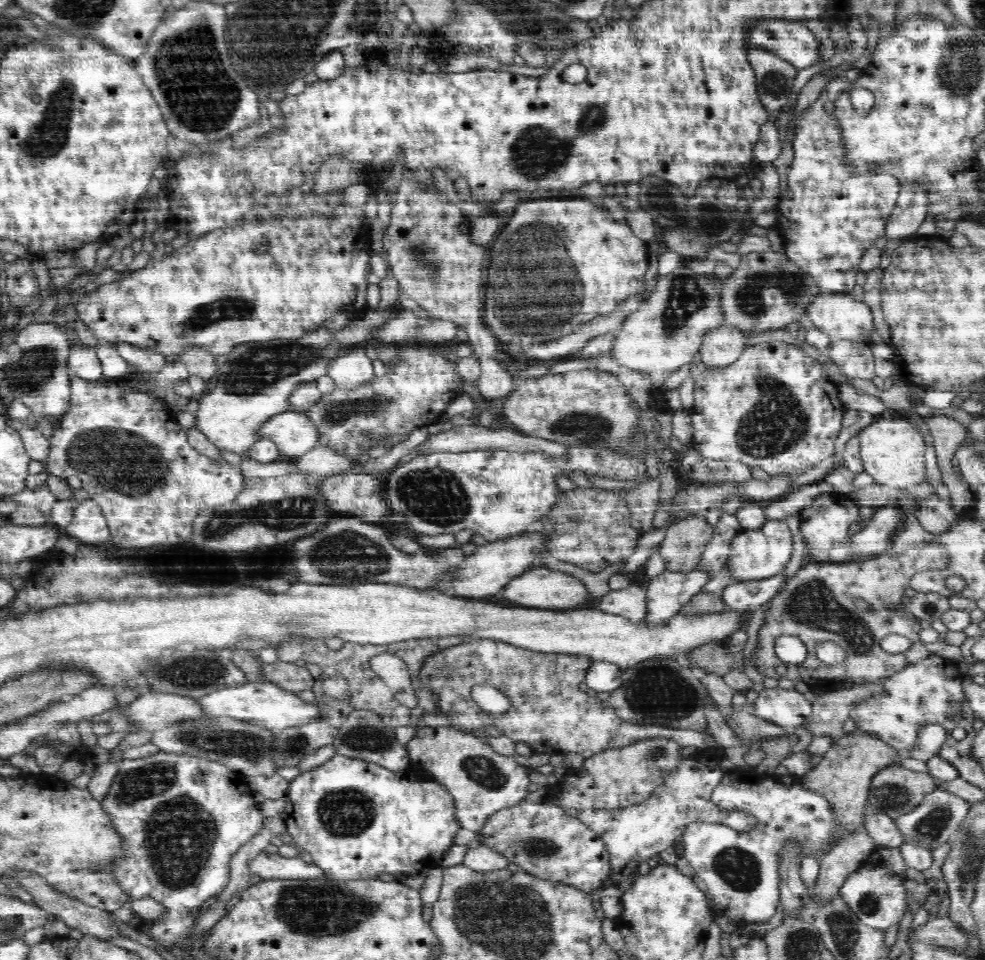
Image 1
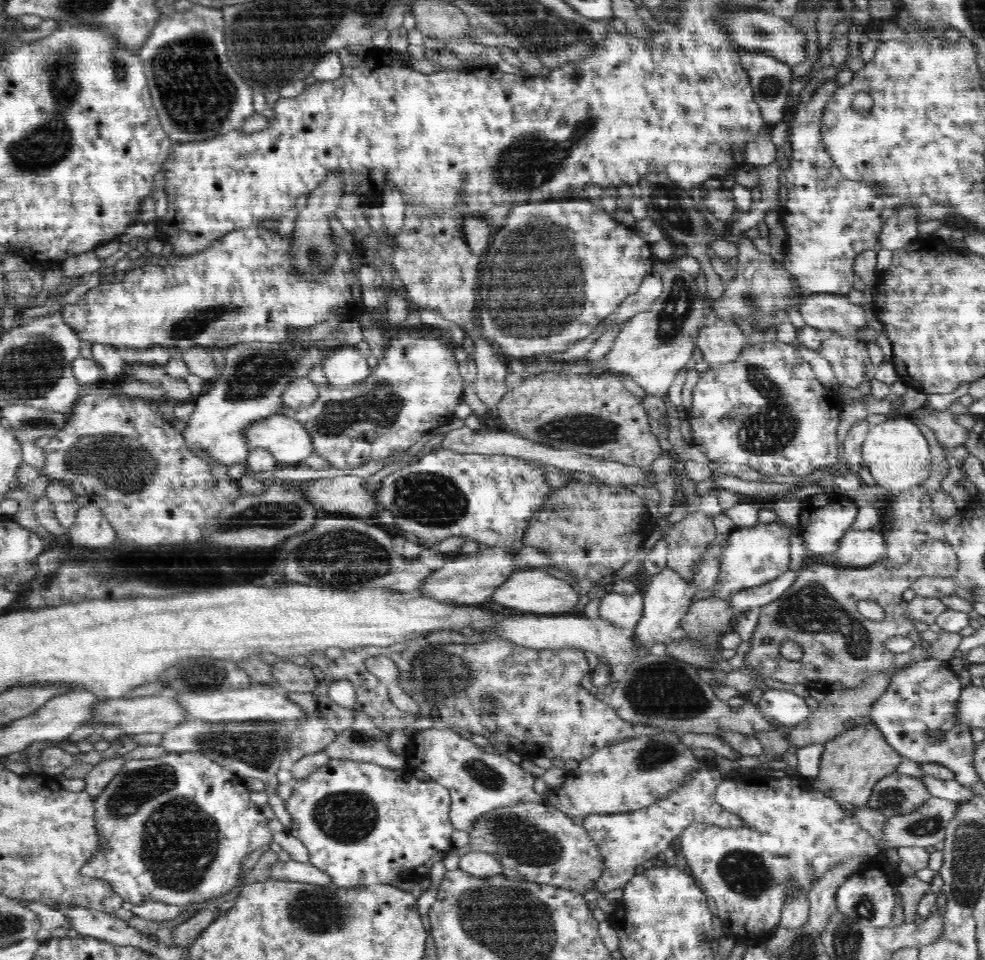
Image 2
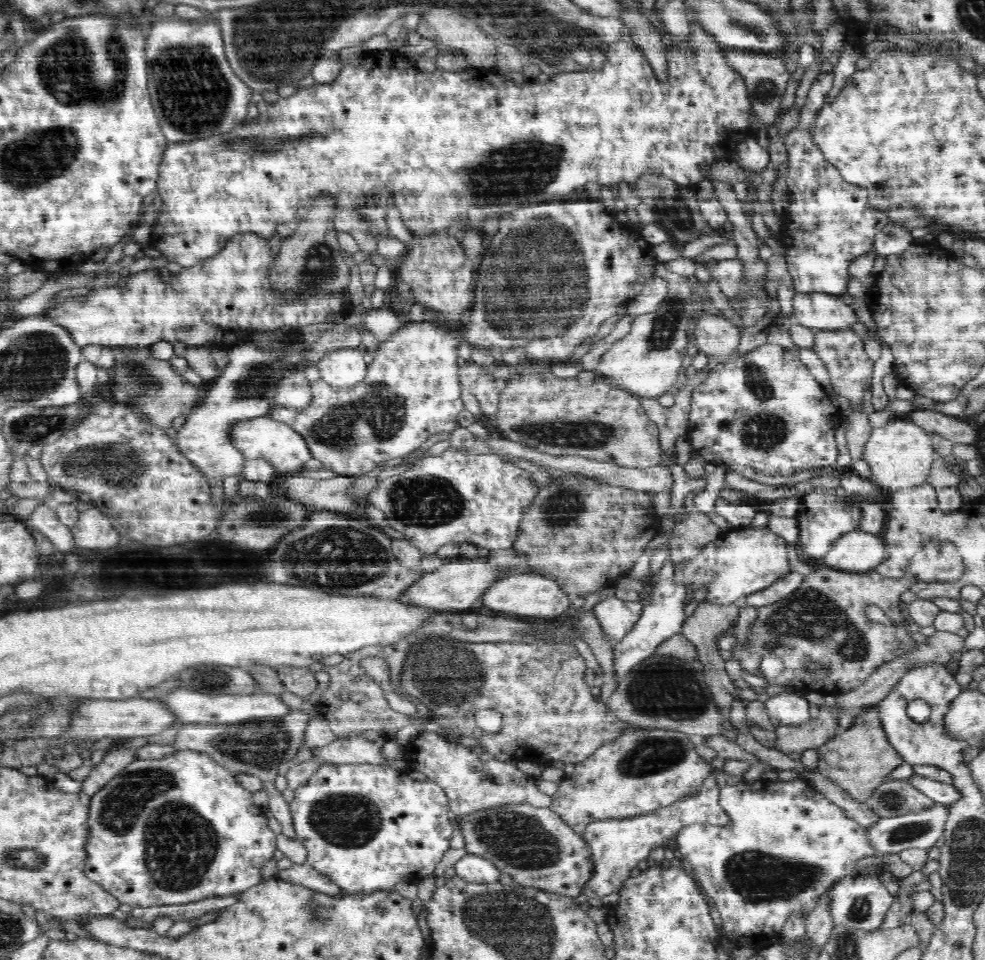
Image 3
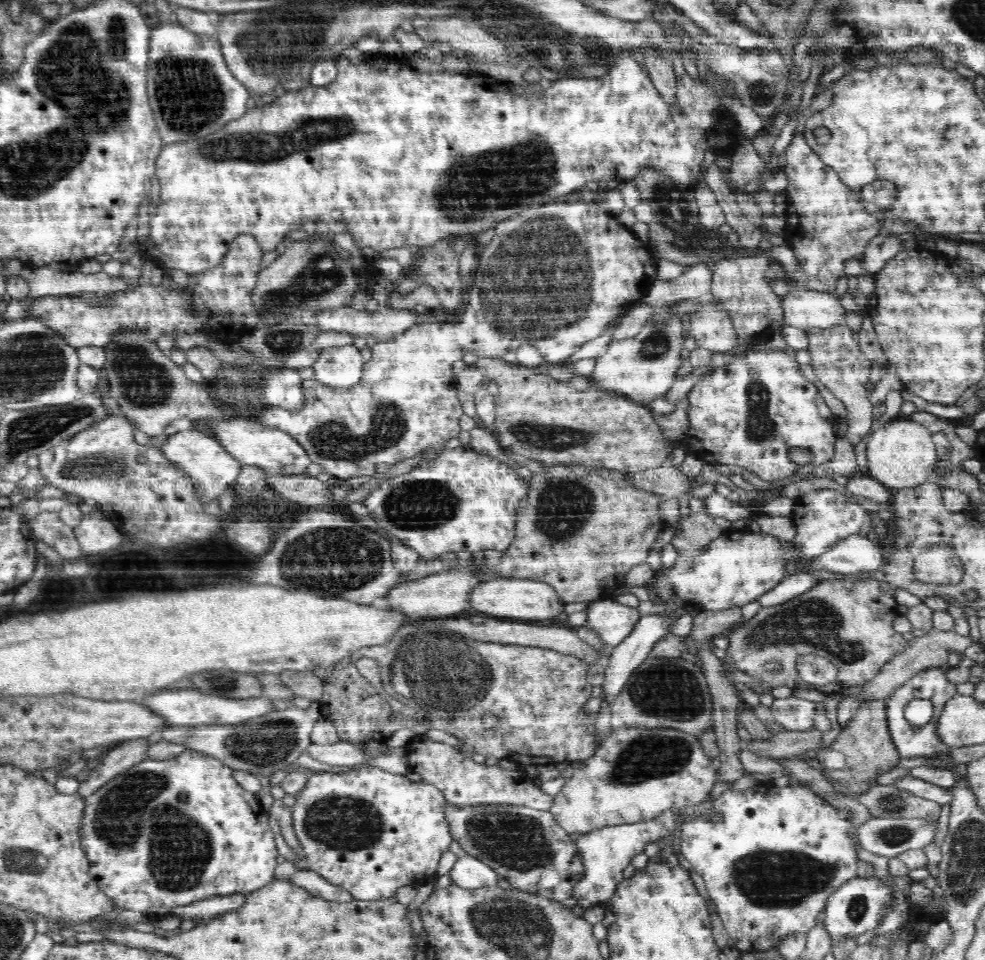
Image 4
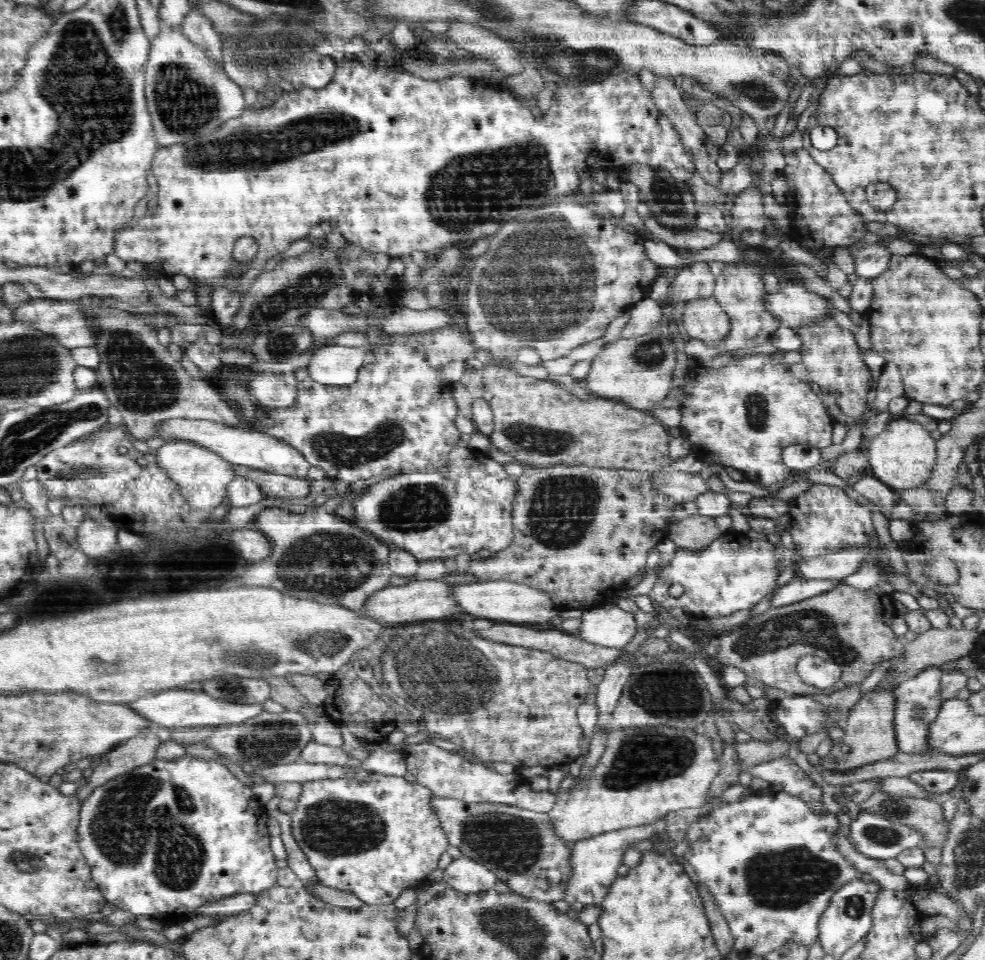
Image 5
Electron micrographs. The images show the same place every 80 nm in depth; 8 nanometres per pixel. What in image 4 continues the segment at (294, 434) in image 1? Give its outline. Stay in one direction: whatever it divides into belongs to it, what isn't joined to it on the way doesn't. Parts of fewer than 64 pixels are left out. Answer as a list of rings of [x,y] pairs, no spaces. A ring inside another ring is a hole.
[[[236,417],[230,420],[212,421],[205,428],[224,450],[233,456],[243,466],[257,466],[266,474],[271,475],[300,475],[305,474],[311,463],[307,452],[292,436],[277,428],[266,428],[254,418]]]

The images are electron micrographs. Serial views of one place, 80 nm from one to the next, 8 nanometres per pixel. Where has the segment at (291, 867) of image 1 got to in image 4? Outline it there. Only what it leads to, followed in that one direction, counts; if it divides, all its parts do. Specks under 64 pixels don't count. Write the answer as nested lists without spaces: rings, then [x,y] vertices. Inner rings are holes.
[[[298,871],[293,874],[290,882],[296,886],[302,887],[308,892],[311,892],[313,896],[319,896],[324,900],[330,902],[354,902],[355,898],[347,890],[344,890],[340,886],[334,886],[330,882],[326,881],[318,873],[314,871]]]

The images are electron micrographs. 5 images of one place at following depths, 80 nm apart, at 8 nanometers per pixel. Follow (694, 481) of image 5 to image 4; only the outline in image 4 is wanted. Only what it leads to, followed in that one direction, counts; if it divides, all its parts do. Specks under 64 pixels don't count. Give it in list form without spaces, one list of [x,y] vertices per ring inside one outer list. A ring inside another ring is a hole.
[[[670,459],[658,468],[641,469],[638,472],[625,472],[625,474],[634,487],[670,498],[682,498],[684,494],[691,496],[693,490],[690,485],[694,479],[689,479],[680,469],[673,467]]]

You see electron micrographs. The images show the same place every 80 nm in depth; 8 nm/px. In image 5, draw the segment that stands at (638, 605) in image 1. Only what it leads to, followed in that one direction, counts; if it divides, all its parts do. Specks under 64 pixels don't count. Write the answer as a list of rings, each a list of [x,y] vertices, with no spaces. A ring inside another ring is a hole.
[[[599,605],[583,611],[581,626],[578,636],[590,644],[598,644],[608,648],[624,648],[638,631],[638,625],[634,620],[634,614],[624,612],[619,605]]]

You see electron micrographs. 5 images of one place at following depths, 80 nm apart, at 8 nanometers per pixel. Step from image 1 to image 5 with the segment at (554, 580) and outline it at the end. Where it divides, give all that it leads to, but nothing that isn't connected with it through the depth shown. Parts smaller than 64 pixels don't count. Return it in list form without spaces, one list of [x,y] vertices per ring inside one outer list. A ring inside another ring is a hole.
[[[472,580],[470,583],[456,585],[451,593],[459,606],[459,612],[466,612],[476,618],[529,624],[549,622],[558,613],[549,594],[538,590],[537,587],[509,580]]]

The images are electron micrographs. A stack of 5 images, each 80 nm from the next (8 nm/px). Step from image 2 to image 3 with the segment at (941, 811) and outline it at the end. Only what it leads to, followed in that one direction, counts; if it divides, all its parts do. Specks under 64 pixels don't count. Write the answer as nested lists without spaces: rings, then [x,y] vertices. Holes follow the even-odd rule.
[[[935,803],[930,809],[909,813],[900,817],[880,818],[876,824],[866,829],[866,836],[870,846],[876,850],[878,855],[896,854],[902,850],[913,848],[927,849],[938,842],[938,838],[945,831],[948,818],[948,807]]]

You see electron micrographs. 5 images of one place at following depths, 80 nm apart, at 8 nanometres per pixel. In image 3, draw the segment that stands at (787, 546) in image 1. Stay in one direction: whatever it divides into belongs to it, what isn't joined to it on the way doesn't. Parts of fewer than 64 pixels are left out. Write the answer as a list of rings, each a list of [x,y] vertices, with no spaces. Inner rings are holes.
[[[744,526],[721,535],[714,542],[706,545],[698,556],[674,566],[673,581],[678,586],[688,589],[690,593],[703,586],[707,592],[704,601],[708,604],[729,605],[734,604],[740,598],[746,598],[746,596],[758,592],[758,590],[764,590],[766,586],[772,586],[774,582],[790,571],[786,554],[786,540],[774,535],[767,526],[758,528]]]

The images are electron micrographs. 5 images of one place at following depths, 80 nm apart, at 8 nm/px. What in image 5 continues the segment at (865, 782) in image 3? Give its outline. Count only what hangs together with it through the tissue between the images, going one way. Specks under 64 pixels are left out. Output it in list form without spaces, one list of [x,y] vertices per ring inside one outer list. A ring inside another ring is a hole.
[[[894,687],[874,688],[861,696],[850,708],[849,715],[841,725],[844,737],[826,757],[820,759],[819,767],[833,772],[846,772],[886,761],[898,754],[900,750],[894,724],[894,690]]]

